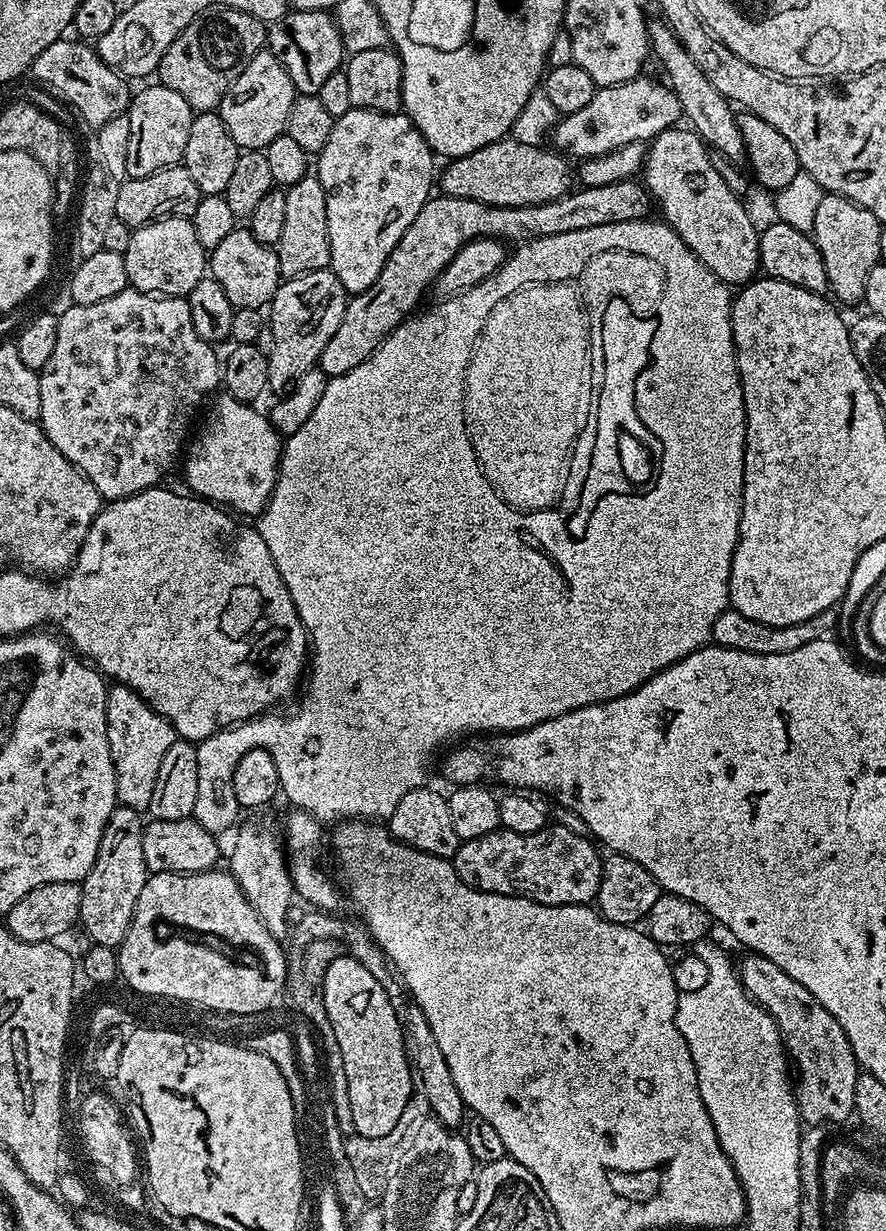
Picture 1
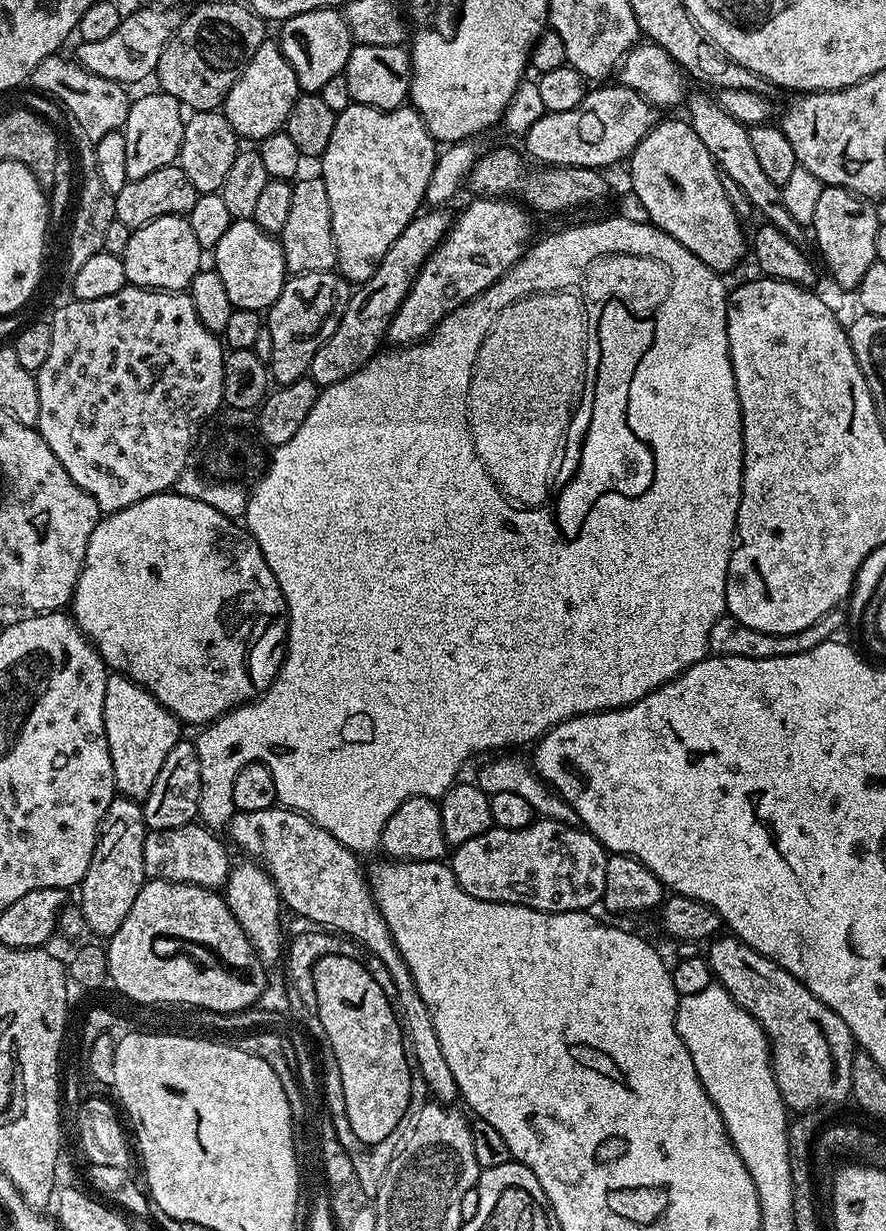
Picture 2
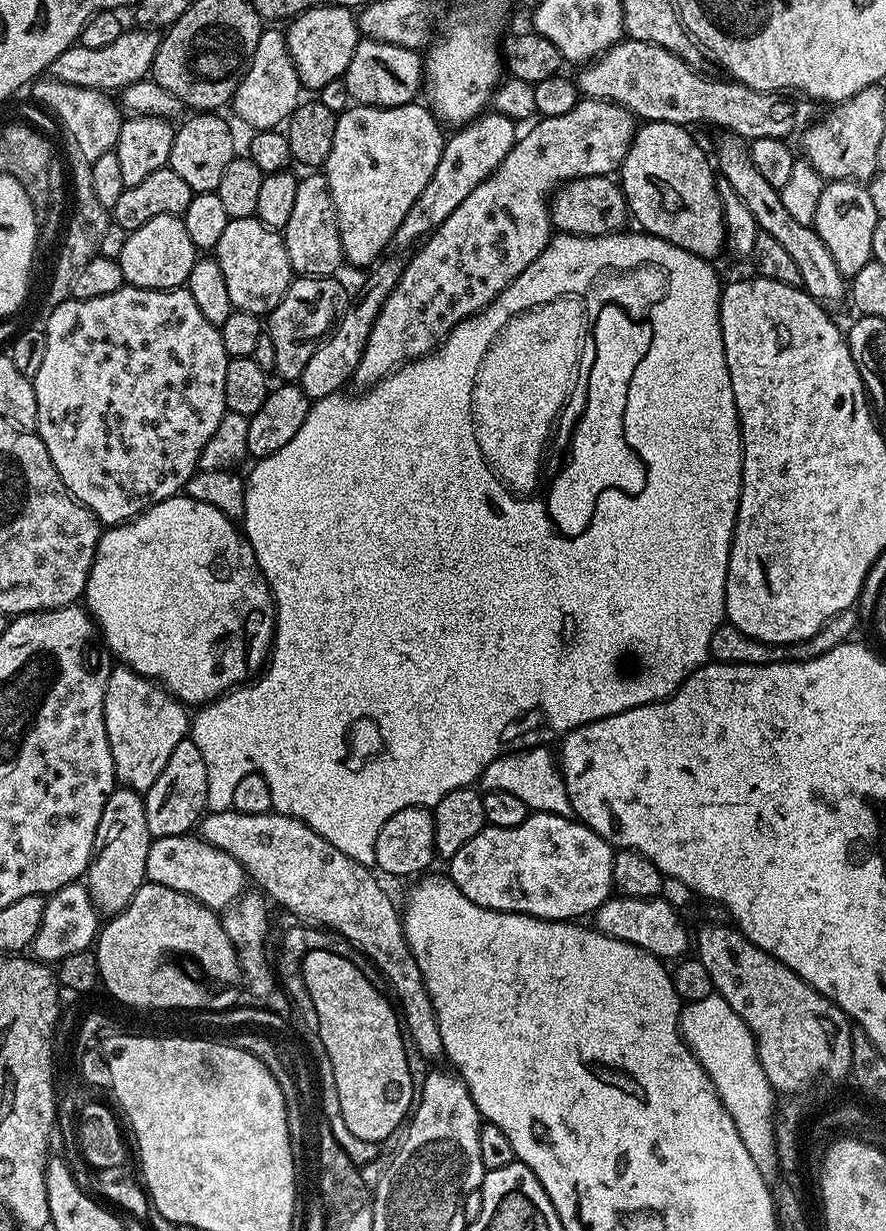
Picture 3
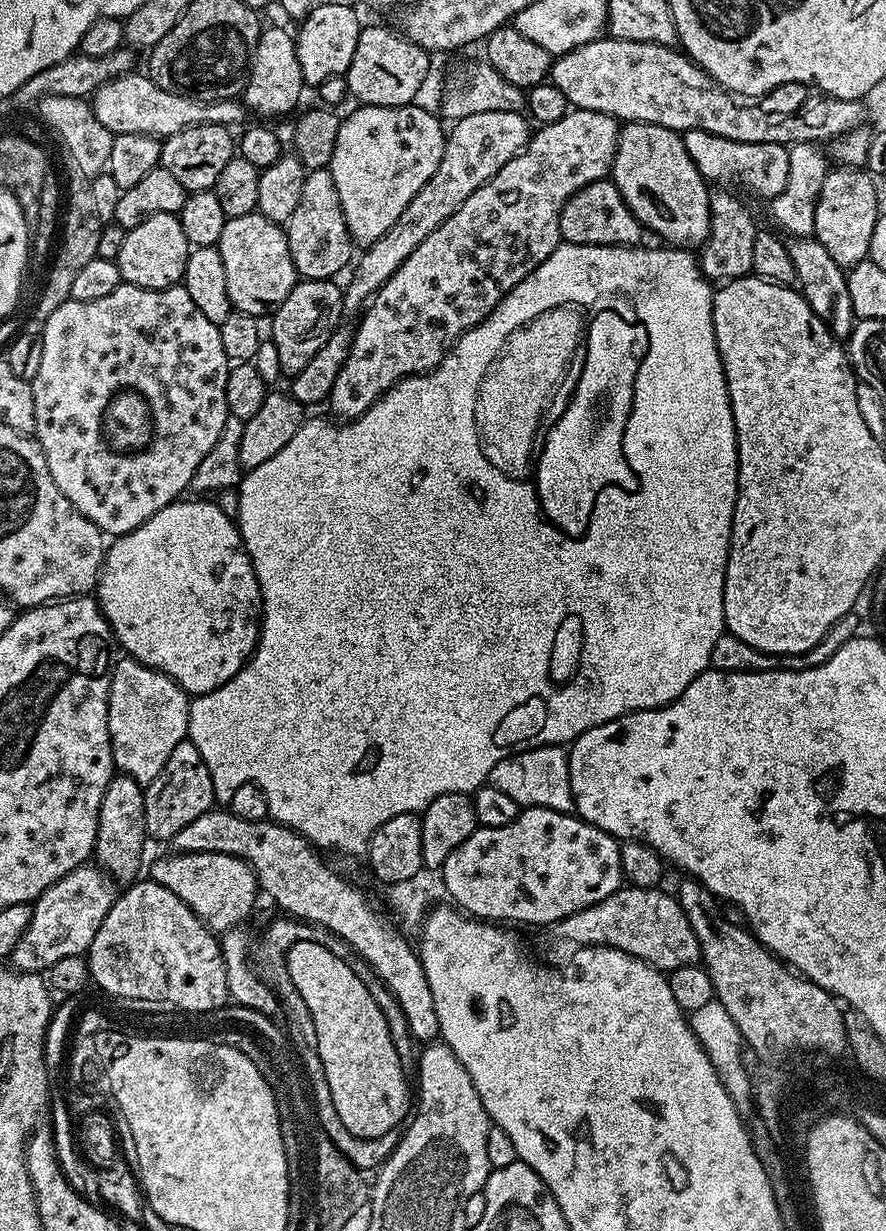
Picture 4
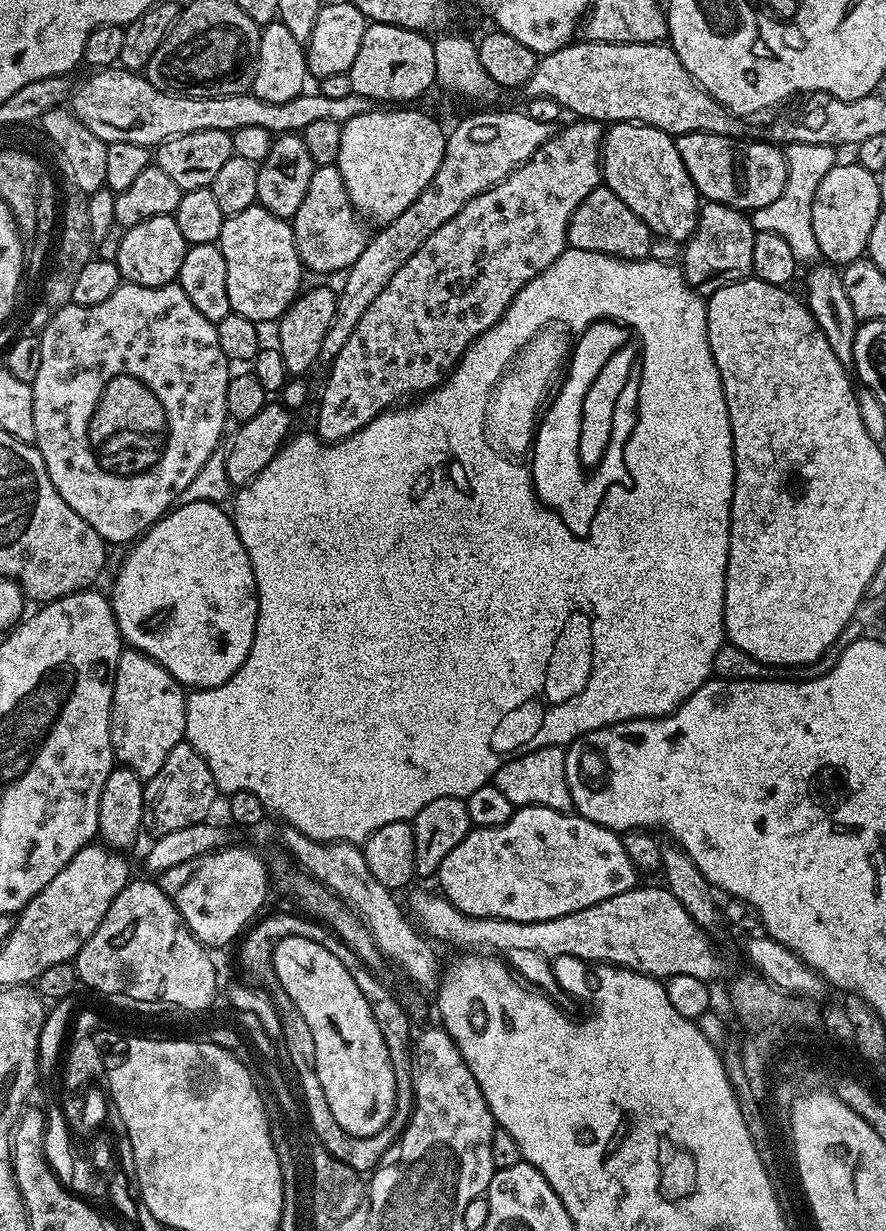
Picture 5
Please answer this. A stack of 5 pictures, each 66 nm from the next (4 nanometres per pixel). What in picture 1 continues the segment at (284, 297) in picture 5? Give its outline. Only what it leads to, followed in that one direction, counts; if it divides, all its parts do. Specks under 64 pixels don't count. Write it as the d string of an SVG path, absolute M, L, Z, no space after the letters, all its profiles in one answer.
M237 226L230 234L226 234L223 242L210 252L210 274L226 290L226 298L230 298L233 309L259 308L271 305L274 294L280 289L282 277L278 258L269 245L258 242L247 227Z

